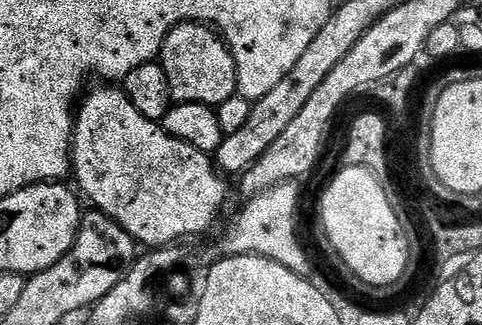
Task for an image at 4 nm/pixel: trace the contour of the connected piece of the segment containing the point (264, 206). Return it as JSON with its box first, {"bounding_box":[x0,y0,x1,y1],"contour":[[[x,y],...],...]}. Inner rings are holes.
{"bounding_box":[219,183,312,278],"contour":[[[292,183],[276,185],[273,189],[267,189],[265,193],[260,193],[257,197],[247,200],[244,210],[236,217],[236,222],[232,225],[232,230],[228,233],[228,238],[220,245],[219,256],[221,258],[230,256],[260,256],[274,263],[281,264],[282,267],[289,268],[298,276],[311,278],[312,261],[308,258],[308,253],[304,250],[304,245],[300,242],[300,237],[296,234],[296,208],[299,207],[300,193],[297,186]]]}

